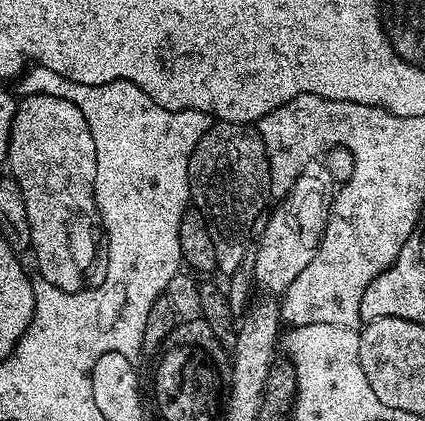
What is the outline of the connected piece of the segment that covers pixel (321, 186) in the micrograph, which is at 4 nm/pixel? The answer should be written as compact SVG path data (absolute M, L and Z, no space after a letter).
M310 166L300 169L292 177L287 197L276 205L279 207L271 215L266 215L267 223L265 218L259 247L253 250L254 285L264 286L268 290L266 293L271 296L282 295L289 284L301 276L301 268L313 260L323 230L327 227L327 211L331 208L333 197L331 174L323 166Z

